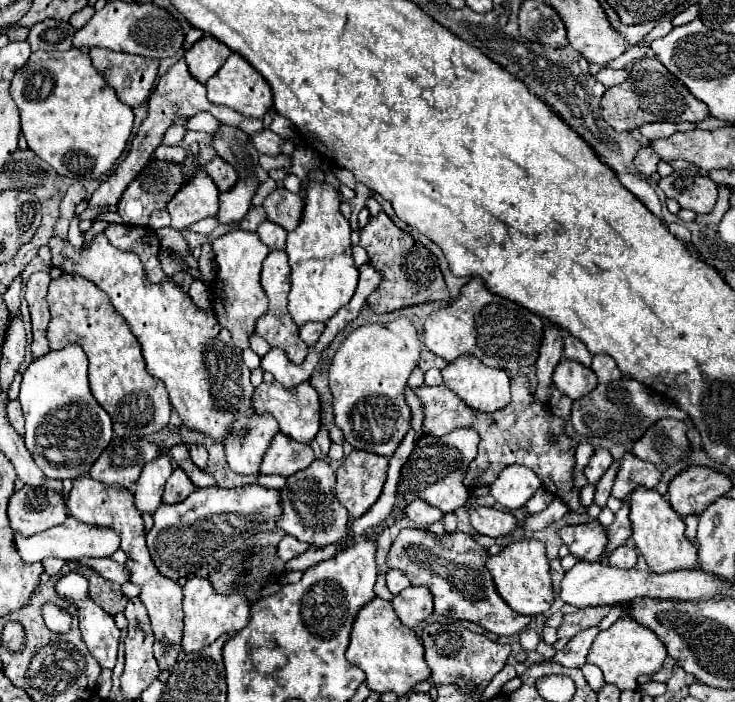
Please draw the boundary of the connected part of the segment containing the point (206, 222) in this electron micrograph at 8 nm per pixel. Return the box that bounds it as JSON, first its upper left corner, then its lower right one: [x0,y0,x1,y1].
[187,217,217,235]

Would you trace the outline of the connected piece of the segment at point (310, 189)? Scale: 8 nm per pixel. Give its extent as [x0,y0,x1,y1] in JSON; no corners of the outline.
[285,181,359,325]

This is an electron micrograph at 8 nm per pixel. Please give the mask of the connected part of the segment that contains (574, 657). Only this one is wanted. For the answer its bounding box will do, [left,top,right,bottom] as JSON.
[553,627,599,667]

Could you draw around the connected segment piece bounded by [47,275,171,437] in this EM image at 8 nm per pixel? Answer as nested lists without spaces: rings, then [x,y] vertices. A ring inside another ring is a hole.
[[[61,275],[49,283],[47,293],[51,323],[47,339],[51,349],[65,347],[69,343],[81,343],[89,357],[89,383],[91,391],[101,407],[113,419],[113,431],[117,435],[141,435],[161,431],[169,423],[171,403],[165,385],[147,373],[141,345],[131,333],[127,321],[111,305],[109,297],[83,277]]]

